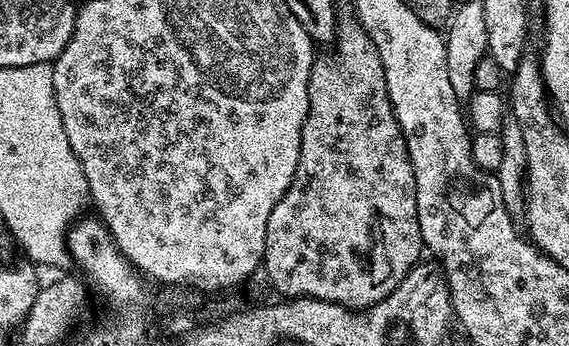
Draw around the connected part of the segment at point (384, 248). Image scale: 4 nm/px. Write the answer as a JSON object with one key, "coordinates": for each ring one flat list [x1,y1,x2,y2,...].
{"coordinates":[[342,17,337,24,337,40,333,43,331,49,322,56,314,57,313,67,311,68,311,76,309,77,309,107,307,108,307,120,301,129,301,155,299,156,299,164,295,168,295,176,291,180,291,188,287,188,287,192,283,196,283,200,279,200,279,204,275,204,275,208,271,208,271,216,267,216,267,236,265,237,265,261,263,270,269,273,269,282,278,290,282,299,291,298,314,298,323,302,338,302,340,306,348,306,351,310,358,312,367,310,376,304,379,300,383,300,387,296,391,296,391,292,395,292,395,288,402,280,413,270,423,254,423,243,421,241,421,233,419,232,419,212,417,211,417,201,415,200,415,172,411,168,411,160,407,152,407,144,403,140,403,132,399,128,399,124,393,115,391,108,391,100,387,92,387,80,383,76,383,60,379,60,379,52,375,48,375,44,371,44,371,36,367,36,367,32,363,29,356,17]]}

